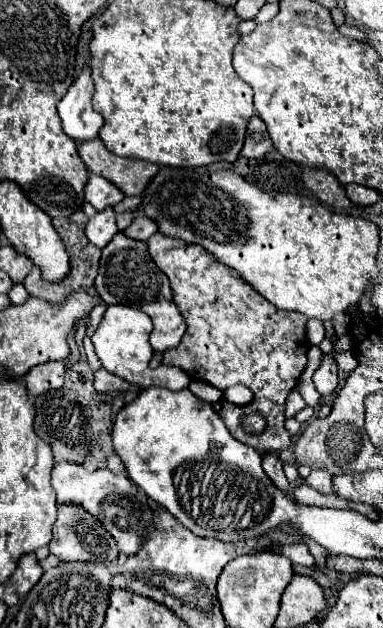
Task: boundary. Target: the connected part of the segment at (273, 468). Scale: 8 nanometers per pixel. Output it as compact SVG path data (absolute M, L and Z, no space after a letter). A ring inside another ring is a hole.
M266 455L262 459L262 467L264 467L266 475L272 477L272 481L274 481L274 485L278 489L282 489L282 491L288 491L290 489L290 483L288 483L284 471L282 471L282 461L280 461L278 455Z

